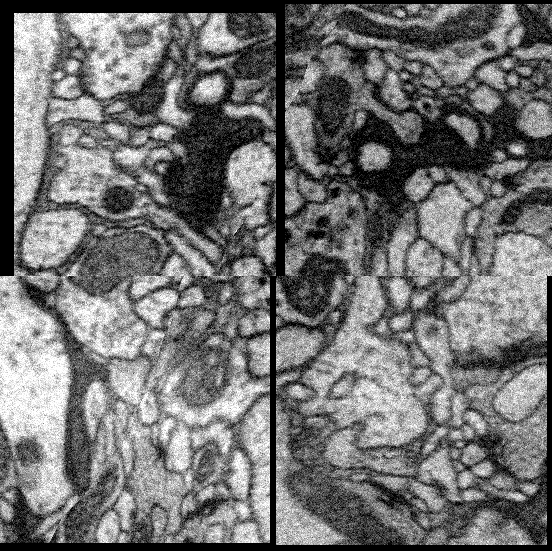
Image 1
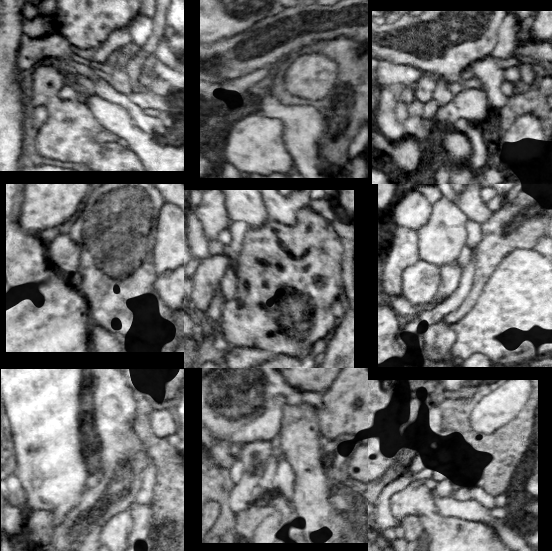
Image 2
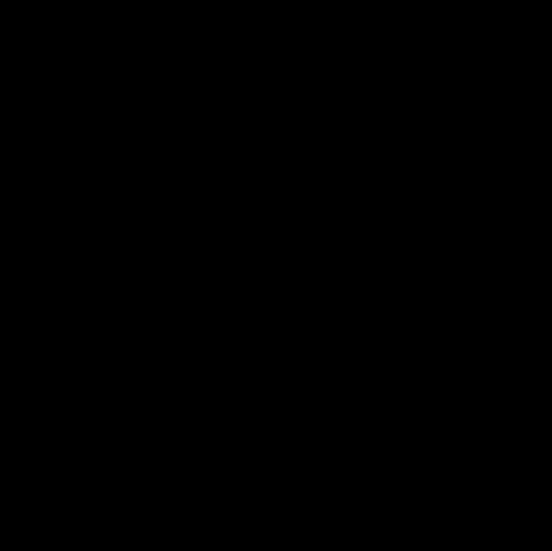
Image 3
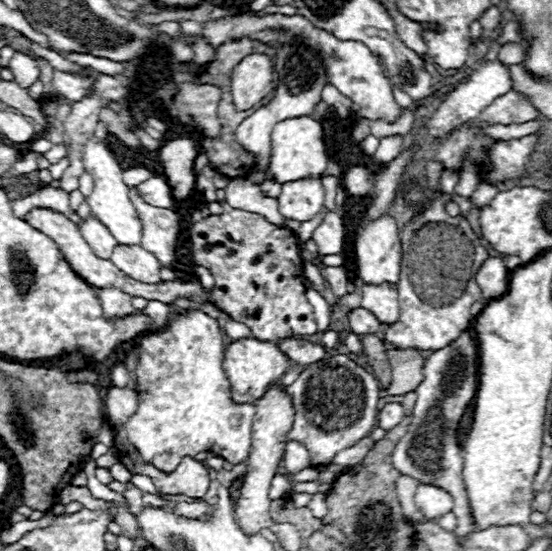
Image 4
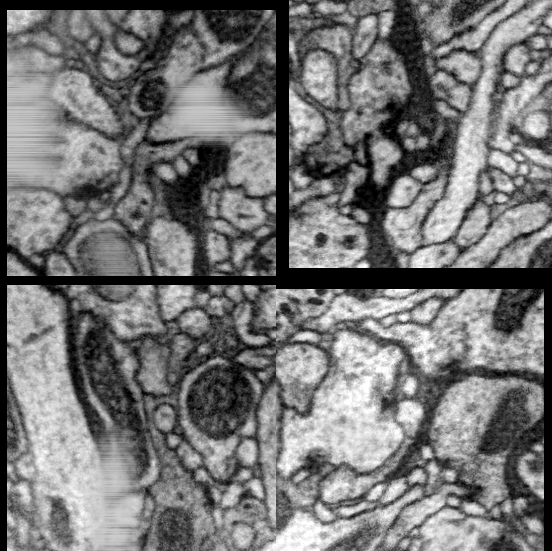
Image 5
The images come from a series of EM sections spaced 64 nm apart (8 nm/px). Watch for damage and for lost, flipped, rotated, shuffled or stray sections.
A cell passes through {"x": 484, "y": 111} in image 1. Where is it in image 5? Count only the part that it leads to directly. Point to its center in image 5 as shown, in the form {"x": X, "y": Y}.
{"x": 467, "y": 68}

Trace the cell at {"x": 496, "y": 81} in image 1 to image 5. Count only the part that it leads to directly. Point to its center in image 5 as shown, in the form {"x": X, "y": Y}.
{"x": 516, "y": 60}

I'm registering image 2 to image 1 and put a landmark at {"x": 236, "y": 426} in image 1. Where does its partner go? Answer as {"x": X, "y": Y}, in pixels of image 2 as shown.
{"x": 277, "y": 436}

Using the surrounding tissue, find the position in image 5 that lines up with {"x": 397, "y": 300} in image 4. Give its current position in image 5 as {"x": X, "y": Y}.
{"x": 157, "y": 299}

